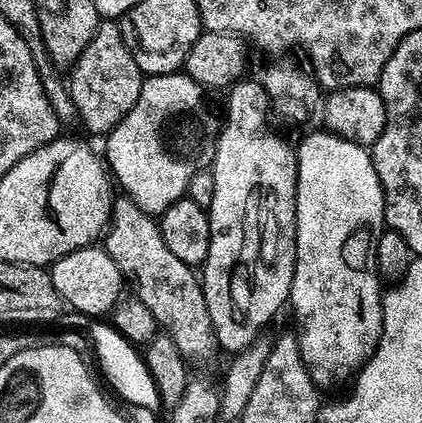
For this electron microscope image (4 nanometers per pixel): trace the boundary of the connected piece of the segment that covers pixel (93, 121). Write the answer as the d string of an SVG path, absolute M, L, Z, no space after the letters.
M103 19L92 42L84 46L84 54L80 54L68 72L70 93L78 107L81 123L86 123L94 132L110 133L125 118L128 110L136 106L143 79L144 74L140 66L136 66L136 58L132 58L124 42L121 27L113 19Z

